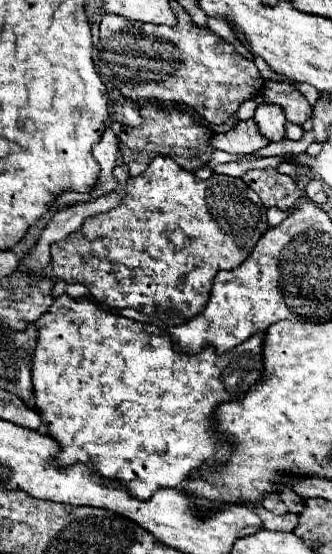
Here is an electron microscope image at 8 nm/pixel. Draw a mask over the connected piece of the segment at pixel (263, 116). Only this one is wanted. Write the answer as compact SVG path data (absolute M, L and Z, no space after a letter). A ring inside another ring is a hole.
M261 103L257 109L255 109L255 123L259 125L259 133L273 141L273 143L279 143L285 139L285 115L283 111L279 111L279 107L275 105L267 105L267 103Z

